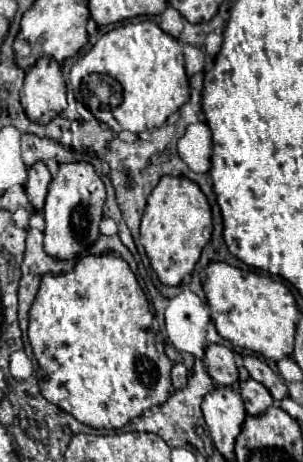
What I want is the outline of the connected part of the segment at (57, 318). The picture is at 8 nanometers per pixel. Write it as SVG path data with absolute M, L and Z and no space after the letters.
M86 255L64 275L44 275L30 307L28 339L38 361L38 385L44 399L84 425L120 429L132 417L142 415L154 405L162 405L170 395L170 371L174 363L164 353L162 335L154 329L154 313L148 299L130 265L120 255Z

